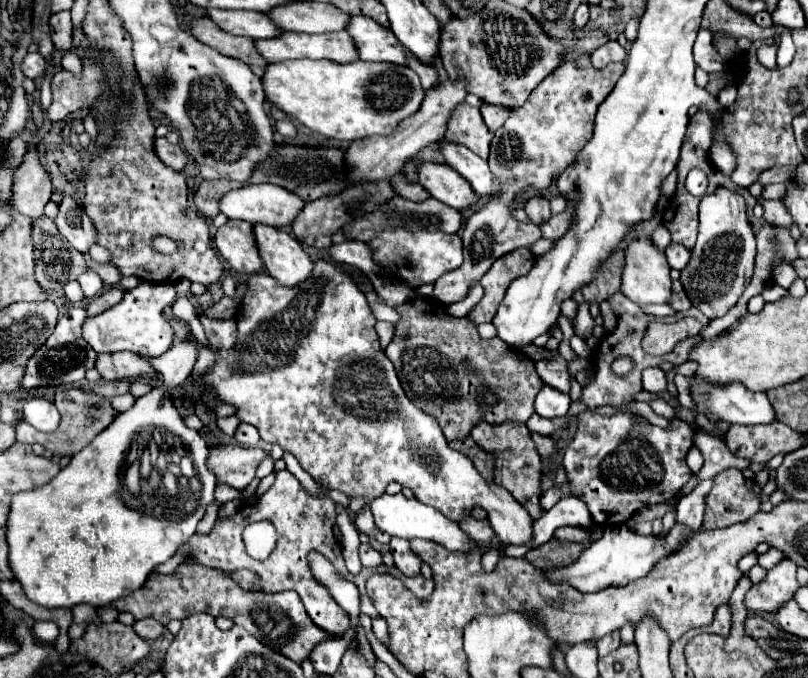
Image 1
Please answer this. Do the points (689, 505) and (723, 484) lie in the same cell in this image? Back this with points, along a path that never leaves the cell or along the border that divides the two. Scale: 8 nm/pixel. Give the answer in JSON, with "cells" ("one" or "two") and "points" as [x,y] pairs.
{"cells":"two","points":[[702,527],[703,517],[706,509],[706,496],[708,496],[710,490],[712,490],[712,486],[714,486],[714,479]]}

